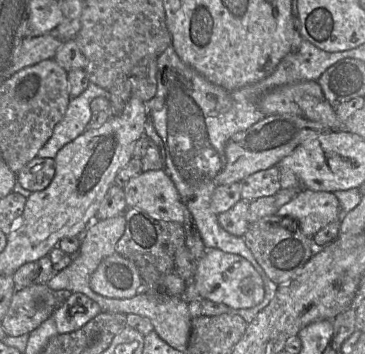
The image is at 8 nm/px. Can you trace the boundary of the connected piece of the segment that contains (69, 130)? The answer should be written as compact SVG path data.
M90 82L85 91L71 98L64 117L56 124L52 136L38 151L37 157L54 159L63 146L87 130L92 117L90 102L97 97L109 99L109 91Z

